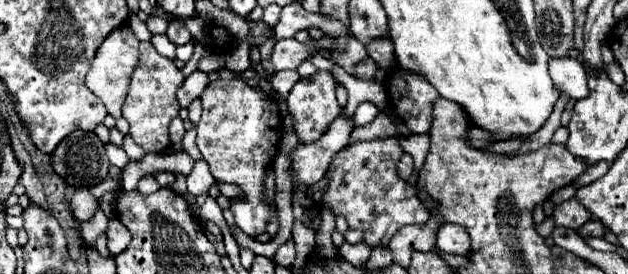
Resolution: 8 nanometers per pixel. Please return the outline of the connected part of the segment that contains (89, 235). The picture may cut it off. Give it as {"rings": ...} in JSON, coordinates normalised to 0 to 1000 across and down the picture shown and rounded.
{"rings":[[[159,752],[150,792],[129,818],[129,865],[139,894],[148,894],[162,850],[169,847],[174,799],[167,788]]]}

